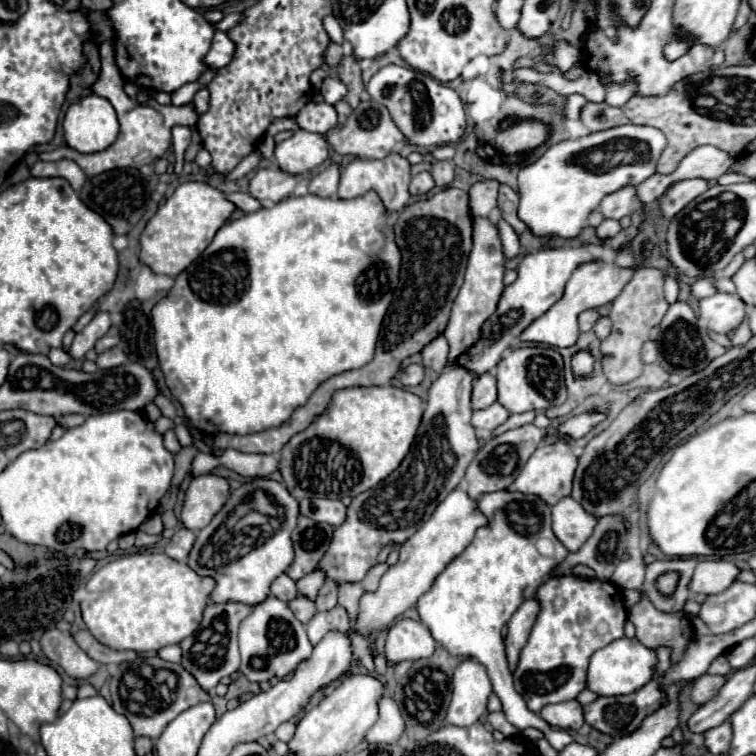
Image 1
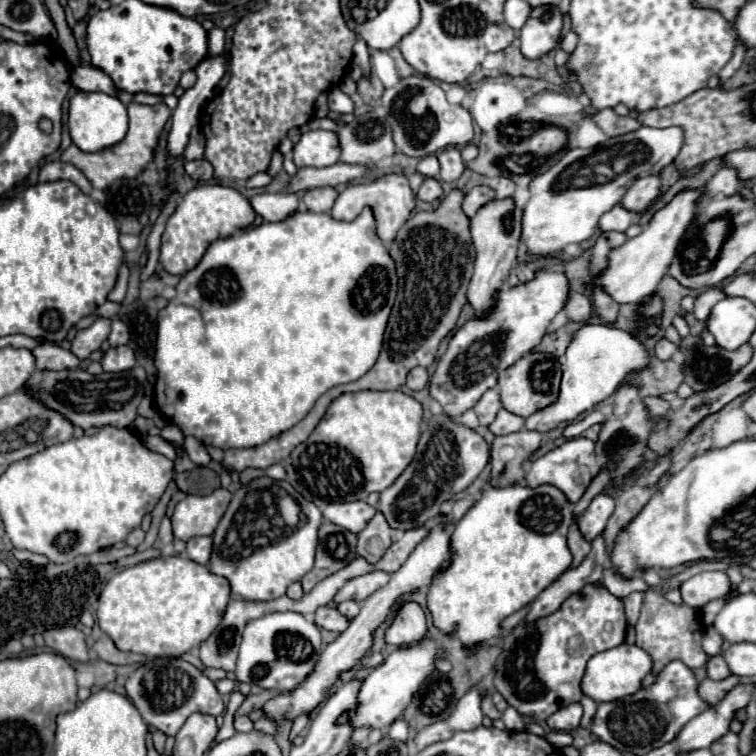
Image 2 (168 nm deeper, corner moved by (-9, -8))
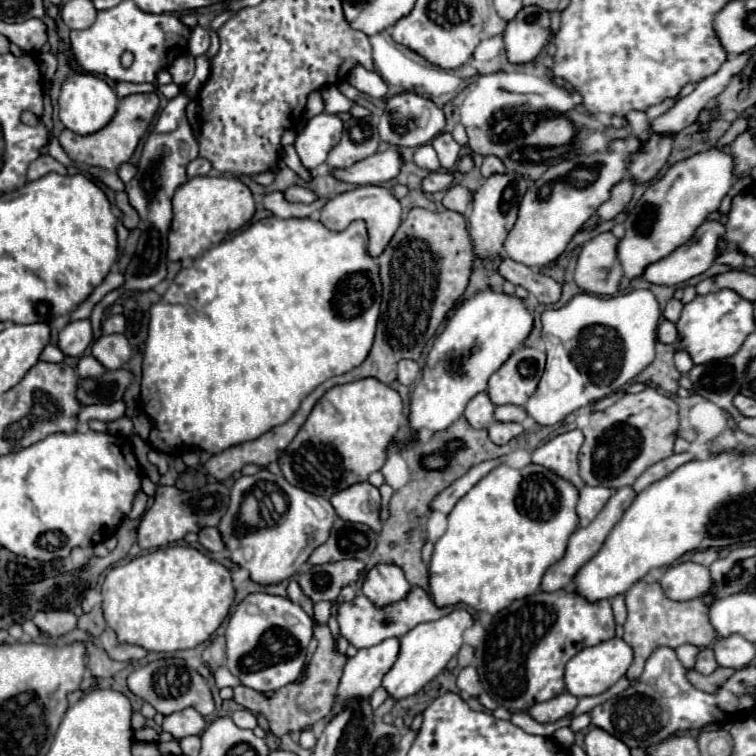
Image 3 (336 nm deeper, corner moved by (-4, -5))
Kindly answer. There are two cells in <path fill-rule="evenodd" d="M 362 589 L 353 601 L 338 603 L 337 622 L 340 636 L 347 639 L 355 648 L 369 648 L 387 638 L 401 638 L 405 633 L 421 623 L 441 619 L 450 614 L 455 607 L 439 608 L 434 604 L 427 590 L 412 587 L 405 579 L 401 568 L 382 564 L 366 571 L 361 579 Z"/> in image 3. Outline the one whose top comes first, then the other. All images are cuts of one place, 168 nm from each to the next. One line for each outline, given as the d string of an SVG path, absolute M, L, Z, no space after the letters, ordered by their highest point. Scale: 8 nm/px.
M382 564L366 571L361 579L360 592L368 598L377 609L404 600L409 595L411 584L405 579L401 568L396 565Z
M411 587L409 595L404 600L391 604L386 608L377 609L373 603L362 594L357 592L353 601L338 603L337 622L339 622L340 636L347 639L355 648L369 648L386 640L387 638L401 638L405 633L421 623L441 619L450 614L455 607L439 608L434 604L432 596L427 590Z

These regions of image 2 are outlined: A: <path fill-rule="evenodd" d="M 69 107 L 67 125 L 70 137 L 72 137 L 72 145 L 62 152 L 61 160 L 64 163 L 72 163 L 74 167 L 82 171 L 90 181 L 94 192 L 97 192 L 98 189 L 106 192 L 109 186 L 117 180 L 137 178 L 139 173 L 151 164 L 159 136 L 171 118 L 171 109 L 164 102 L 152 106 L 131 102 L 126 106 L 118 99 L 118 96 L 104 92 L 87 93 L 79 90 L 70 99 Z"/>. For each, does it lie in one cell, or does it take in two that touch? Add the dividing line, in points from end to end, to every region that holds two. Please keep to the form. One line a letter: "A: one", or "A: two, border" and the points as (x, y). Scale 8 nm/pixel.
A: two, border (127, 106), (127, 131), (118, 142), (94, 151), (83, 150), (72, 144)

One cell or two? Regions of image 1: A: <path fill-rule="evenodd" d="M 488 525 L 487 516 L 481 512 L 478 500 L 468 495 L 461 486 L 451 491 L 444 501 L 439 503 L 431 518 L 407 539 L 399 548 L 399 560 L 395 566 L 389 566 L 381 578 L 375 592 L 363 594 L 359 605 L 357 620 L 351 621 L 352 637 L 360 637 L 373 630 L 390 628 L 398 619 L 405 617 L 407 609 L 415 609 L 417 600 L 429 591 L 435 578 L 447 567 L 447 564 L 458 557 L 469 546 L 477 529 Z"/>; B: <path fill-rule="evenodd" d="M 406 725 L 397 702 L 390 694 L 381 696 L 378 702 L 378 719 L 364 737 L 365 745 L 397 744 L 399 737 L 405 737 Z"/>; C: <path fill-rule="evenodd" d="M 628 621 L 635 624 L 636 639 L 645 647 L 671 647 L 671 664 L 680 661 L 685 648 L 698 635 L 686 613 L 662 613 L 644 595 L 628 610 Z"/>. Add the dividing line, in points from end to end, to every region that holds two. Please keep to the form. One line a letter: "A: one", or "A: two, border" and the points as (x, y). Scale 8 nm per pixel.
A: one
B: one
C: one

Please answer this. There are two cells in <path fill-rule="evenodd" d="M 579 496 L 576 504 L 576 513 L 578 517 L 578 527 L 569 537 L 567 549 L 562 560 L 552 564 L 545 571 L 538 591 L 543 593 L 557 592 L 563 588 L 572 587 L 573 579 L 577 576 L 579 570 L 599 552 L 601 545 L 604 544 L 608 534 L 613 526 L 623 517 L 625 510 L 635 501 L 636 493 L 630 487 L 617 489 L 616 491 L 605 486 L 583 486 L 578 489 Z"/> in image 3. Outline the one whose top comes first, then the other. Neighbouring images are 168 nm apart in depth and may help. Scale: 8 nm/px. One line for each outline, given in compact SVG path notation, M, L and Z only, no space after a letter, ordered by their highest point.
M583 486L578 489L579 496L576 504L578 527L585 528L603 510L609 498L614 494L611 488L605 486Z
M630 487L617 489L614 494L609 498L607 504L605 504L603 510L599 512L599 515L592 520L591 524L585 528L577 527L573 532L572 537L569 537L567 549L562 560L552 564L550 568L545 571L538 591L543 593L557 592L563 588L572 587L573 579L577 576L579 570L599 552L601 545L604 544L608 534L610 534L613 526L617 524L618 520L623 517L625 510L629 508L630 504L635 501L636 493Z

